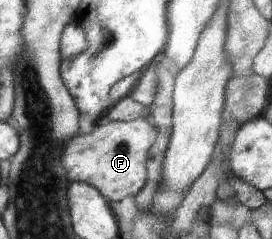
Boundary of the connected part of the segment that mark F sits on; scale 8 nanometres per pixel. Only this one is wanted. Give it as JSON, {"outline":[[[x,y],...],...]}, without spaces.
{"outline":[[[102,120],[89,127],[84,135],[70,138],[60,154],[60,162],[71,181],[86,182],[108,200],[121,201],[127,196],[138,195],[148,183],[147,164],[154,138],[156,130],[146,120]]]}

